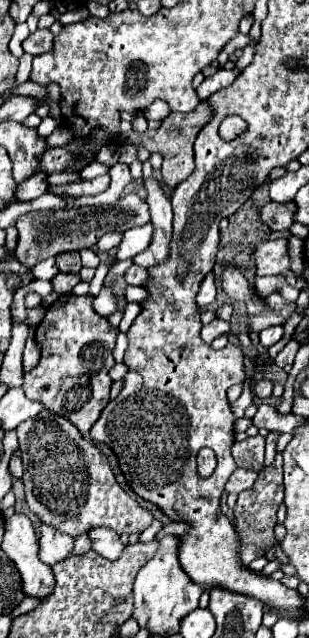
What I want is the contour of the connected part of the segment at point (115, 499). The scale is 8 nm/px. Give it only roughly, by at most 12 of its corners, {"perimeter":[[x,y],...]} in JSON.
{"perimeter":[[67,418],[19,424],[27,506],[77,538],[153,514]]}

